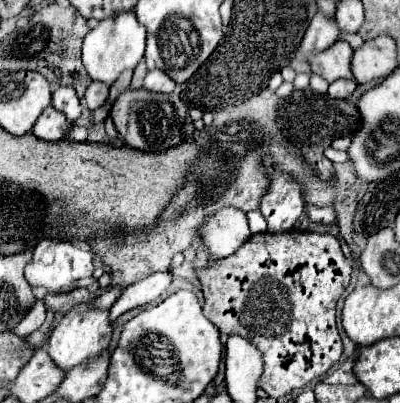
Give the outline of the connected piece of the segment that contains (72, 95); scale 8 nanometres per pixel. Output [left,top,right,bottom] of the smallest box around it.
[53,87,81,123]

